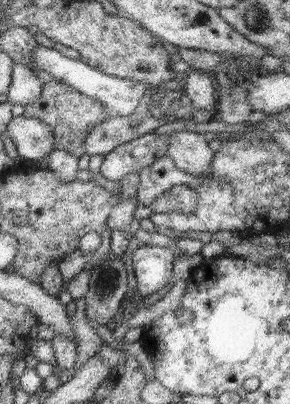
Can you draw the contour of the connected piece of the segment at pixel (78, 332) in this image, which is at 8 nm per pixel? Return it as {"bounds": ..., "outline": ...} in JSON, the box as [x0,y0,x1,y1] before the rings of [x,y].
{"bounds":[60,299,103,385],"outline":[[[83,299],[80,302],[80,309],[73,315],[69,316],[71,328],[75,332],[75,339],[77,339],[77,362],[71,371],[63,371],[60,373],[61,385],[69,381],[79,370],[89,357],[93,357],[103,344],[103,340],[97,336],[96,328],[93,328],[85,315],[86,301]]]}

